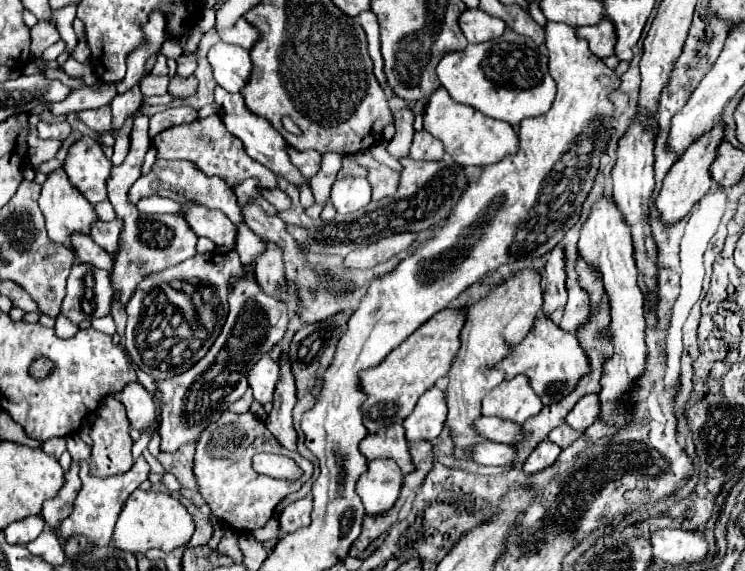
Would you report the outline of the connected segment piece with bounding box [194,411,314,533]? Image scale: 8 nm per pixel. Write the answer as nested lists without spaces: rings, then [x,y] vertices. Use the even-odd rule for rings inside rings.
[[[224,411],[216,423],[208,425],[202,431],[196,443],[194,475],[198,483],[198,493],[208,503],[212,515],[216,515],[222,523],[230,525],[234,531],[240,531],[240,533],[250,533],[252,529],[264,527],[270,521],[274,507],[286,495],[298,491],[312,477],[312,469],[314,467],[308,459],[304,459],[298,451],[290,451],[282,447],[276,441],[276,437],[268,431],[268,427],[262,421],[258,421],[252,413],[238,415],[238,413]],[[260,451],[292,457],[304,469],[304,475],[298,481],[280,481],[280,479],[272,479],[268,475],[256,473],[252,469],[252,457]]]

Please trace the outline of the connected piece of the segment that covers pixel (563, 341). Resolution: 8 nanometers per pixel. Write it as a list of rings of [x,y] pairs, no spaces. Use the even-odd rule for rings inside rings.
[[[544,315],[536,317],[532,331],[496,367],[506,373],[506,379],[512,379],[518,373],[526,375],[530,387],[536,391],[536,395],[542,399],[544,405],[556,403],[562,397],[566,397],[576,387],[576,381],[590,369],[588,359],[578,345],[578,339],[572,333],[564,333]]]

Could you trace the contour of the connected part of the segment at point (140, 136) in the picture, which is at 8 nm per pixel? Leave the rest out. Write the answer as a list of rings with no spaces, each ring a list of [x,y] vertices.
[[[136,115],[132,131],[130,131],[130,151],[128,151],[126,159],[122,161],[122,165],[112,167],[112,175],[108,179],[108,199],[114,205],[116,217],[124,223],[122,233],[120,233],[120,255],[116,257],[116,265],[112,271],[112,285],[122,291],[120,301],[124,305],[128,303],[128,297],[132,297],[136,285],[144,277],[148,277],[154,271],[162,271],[166,267],[182,263],[196,255],[198,237],[196,237],[196,233],[192,233],[192,229],[188,229],[188,223],[180,215],[170,215],[170,213],[146,215],[146,213],[140,213],[136,209],[136,205],[132,205],[128,201],[128,189],[140,177],[140,169],[142,169],[148,147],[150,147],[148,117]]]

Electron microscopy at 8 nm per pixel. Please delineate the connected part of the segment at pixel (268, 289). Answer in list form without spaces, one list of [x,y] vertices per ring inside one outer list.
[[[264,241],[264,251],[256,259],[256,279],[260,281],[260,287],[264,289],[264,293],[268,293],[272,297],[276,297],[276,293],[272,293],[272,289],[276,289],[276,285],[280,285],[280,281],[286,281],[282,251],[276,243]]]

